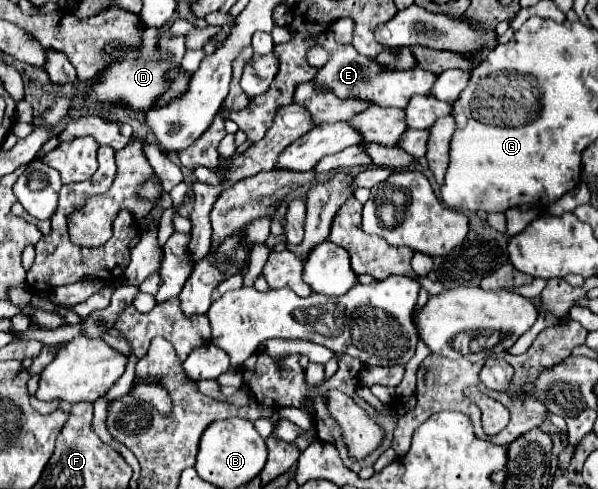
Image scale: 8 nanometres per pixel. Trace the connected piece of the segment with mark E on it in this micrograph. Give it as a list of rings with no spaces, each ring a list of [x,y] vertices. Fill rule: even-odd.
[[[324,32],[318,38],[318,44],[332,52],[332,58],[326,66],[320,68],[318,76],[314,78],[320,88],[330,88],[336,96],[356,96],[362,100],[370,100],[378,106],[396,106],[406,108],[410,98],[414,94],[430,94],[432,86],[436,82],[436,74],[426,72],[422,68],[414,68],[412,72],[386,72],[384,68],[378,68],[378,64],[372,62],[368,56],[360,56],[350,44],[338,44],[332,38],[332,32]]]

